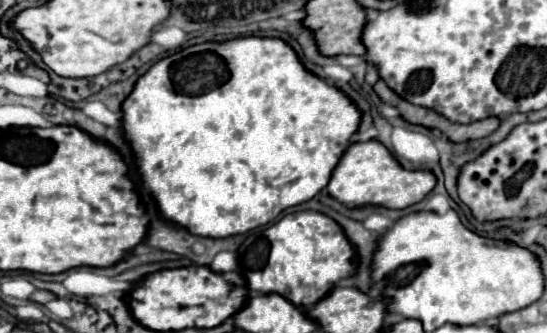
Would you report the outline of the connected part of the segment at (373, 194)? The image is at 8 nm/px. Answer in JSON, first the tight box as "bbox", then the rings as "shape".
{"bbox":[327,141,435,209],"shape":[[[379,141],[353,143],[341,155],[337,167],[331,173],[327,183],[327,191],[341,205],[355,209],[365,205],[379,205],[387,209],[405,209],[417,201],[421,201],[435,187],[435,177],[429,171],[407,171],[403,169],[389,149]]]}

